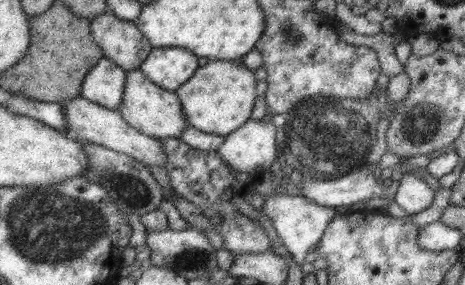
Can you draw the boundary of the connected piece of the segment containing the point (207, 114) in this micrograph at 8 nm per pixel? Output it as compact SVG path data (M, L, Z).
M244 59L209 60L203 66L198 66L192 77L174 92L188 126L204 133L225 136L250 119L256 97L256 82L253 70L247 68Z

